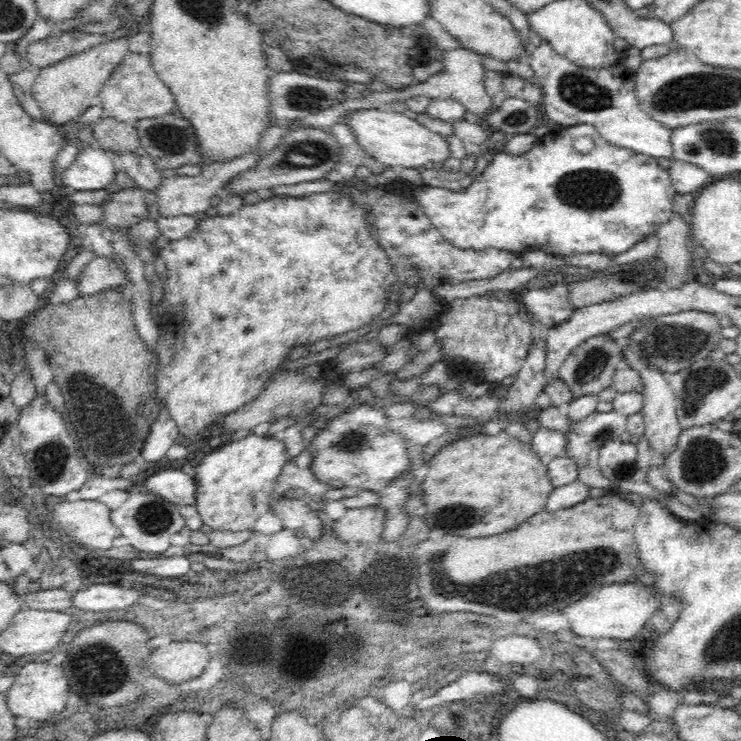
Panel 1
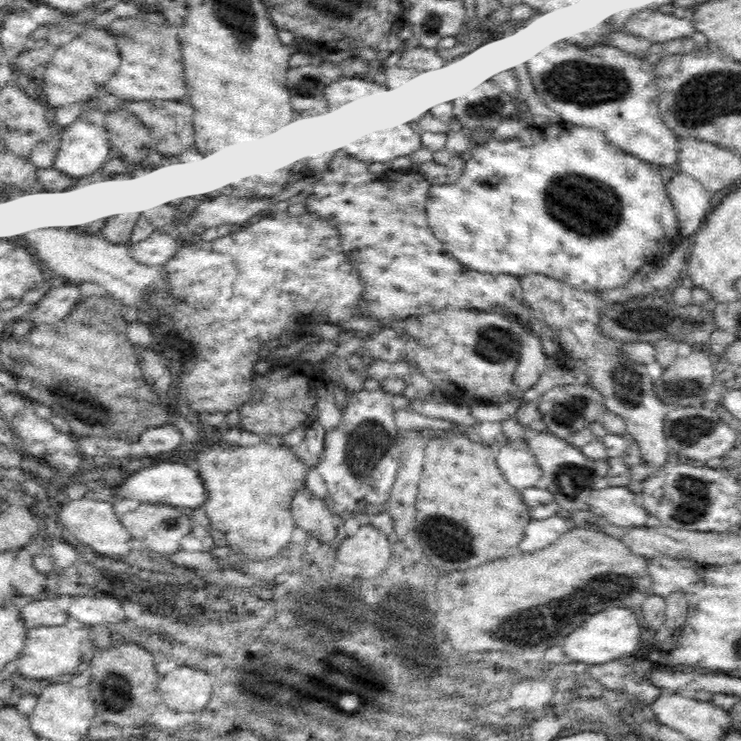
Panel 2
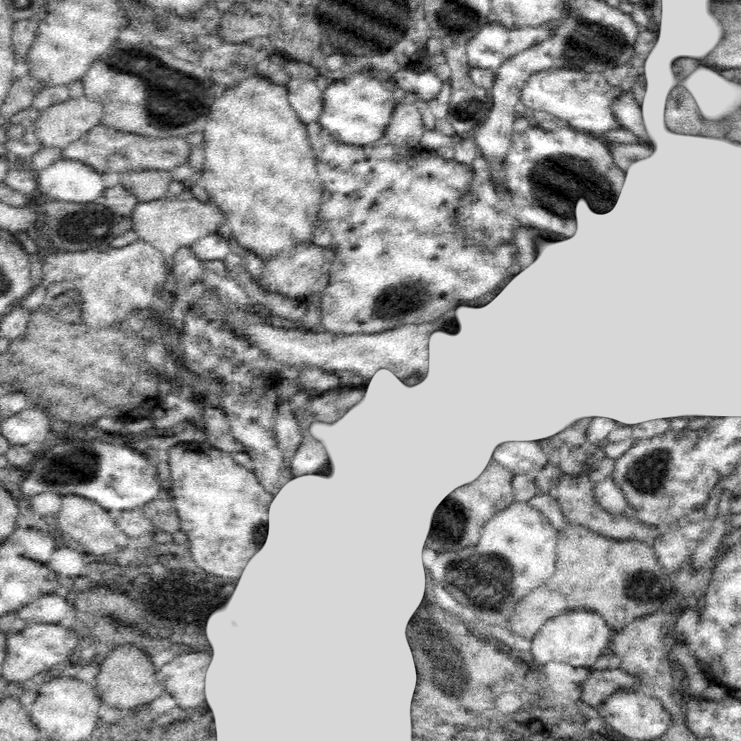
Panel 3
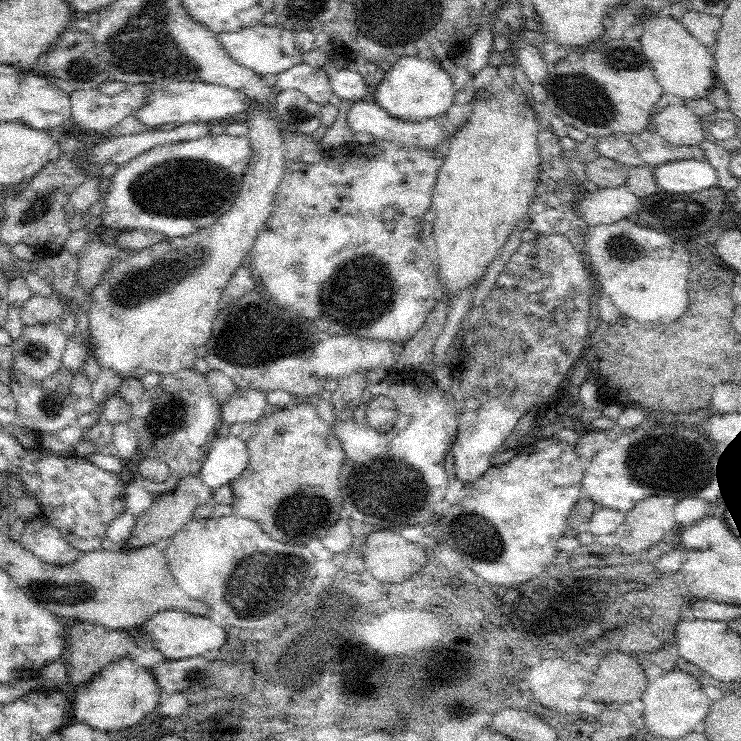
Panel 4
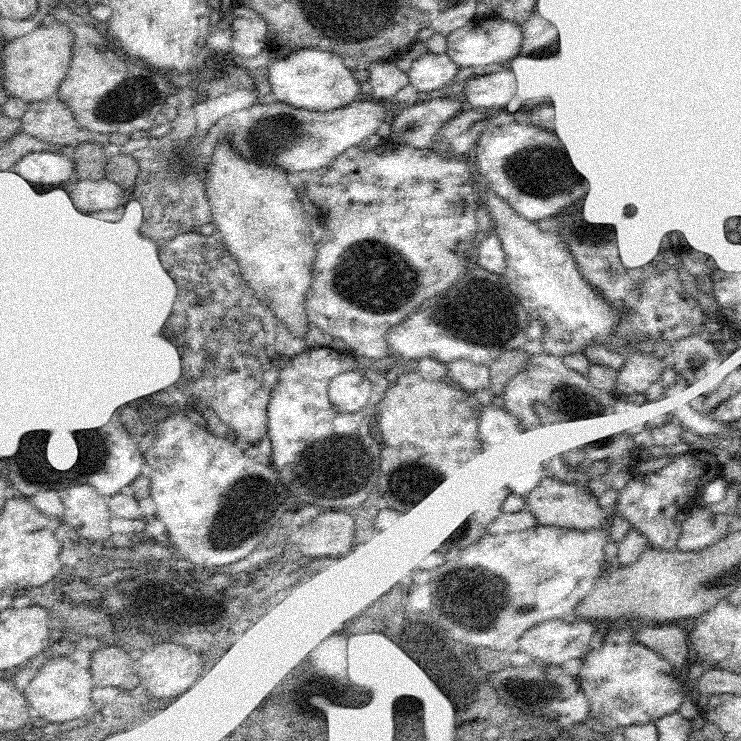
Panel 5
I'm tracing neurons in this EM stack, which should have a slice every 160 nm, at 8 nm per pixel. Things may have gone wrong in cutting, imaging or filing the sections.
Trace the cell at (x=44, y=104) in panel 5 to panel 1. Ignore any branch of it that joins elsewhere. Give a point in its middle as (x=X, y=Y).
(x=63, y=91)

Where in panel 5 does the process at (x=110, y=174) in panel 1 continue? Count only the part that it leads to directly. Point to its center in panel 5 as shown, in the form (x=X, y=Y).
(x=47, y=168)

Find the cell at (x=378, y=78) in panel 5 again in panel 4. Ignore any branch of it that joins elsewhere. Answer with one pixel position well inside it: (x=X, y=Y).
(x=349, y=85)

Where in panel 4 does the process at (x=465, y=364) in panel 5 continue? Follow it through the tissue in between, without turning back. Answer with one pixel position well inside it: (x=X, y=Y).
(x=244, y=406)

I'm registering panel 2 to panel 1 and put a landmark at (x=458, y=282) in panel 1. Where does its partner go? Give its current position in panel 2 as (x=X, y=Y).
(x=460, y=293)

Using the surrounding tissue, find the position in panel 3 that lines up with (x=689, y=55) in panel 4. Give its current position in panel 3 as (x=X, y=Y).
(x=43, y=54)

